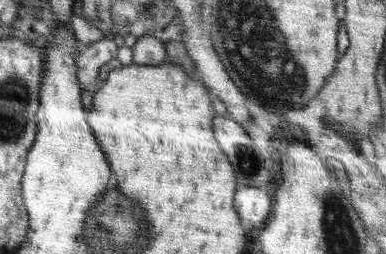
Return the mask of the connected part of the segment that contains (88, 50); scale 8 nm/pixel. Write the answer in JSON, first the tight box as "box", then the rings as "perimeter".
{"box":[75,37,118,95],"perimeter":[[[111,37],[87,44],[80,50],[76,57],[75,71],[81,93],[88,90],[94,95],[99,88],[98,84],[96,85],[99,69],[108,61],[117,58],[117,50],[118,47]]]}

